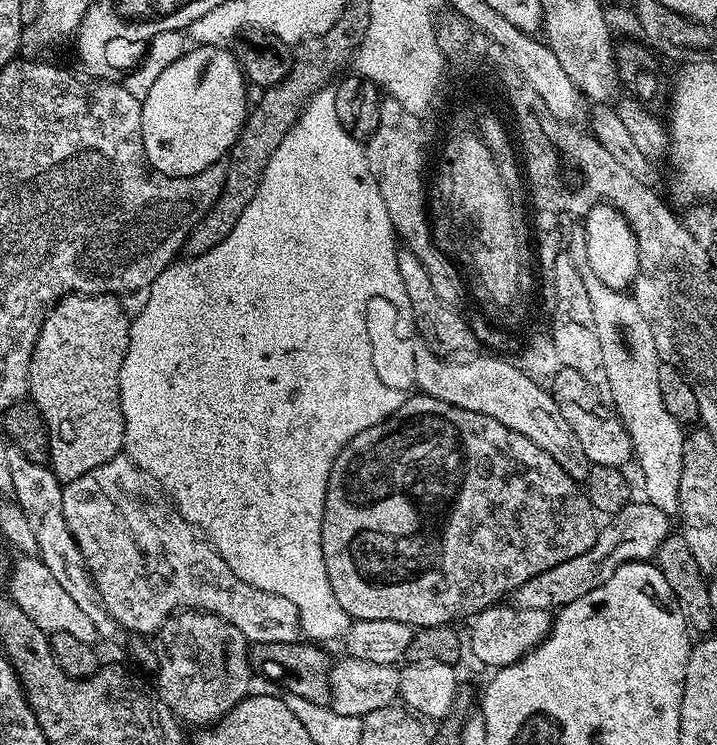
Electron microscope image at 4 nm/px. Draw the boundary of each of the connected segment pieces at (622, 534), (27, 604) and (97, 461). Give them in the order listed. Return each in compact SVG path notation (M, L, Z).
M629 502L625 508L611 513L608 525L601 527L596 533L594 546L586 550L586 554L578 554L578 558L570 558L559 566L550 566L550 570L542 570L542 574L534 574L530 582L522 582L522 586L511 593L510 604L522 610L546 610L555 613L565 608L570 602L582 598L582 594L590 594L618 566L629 564L635 560L651 561L655 557L658 546L673 531L673 521L658 506L647 502Z
M21 555L18 560L17 564L15 561L11 565L6 592L20 607L22 614L26 614L26 618L30 618L30 622L34 622L34 626L38 626L44 632L70 634L78 638L78 642L95 645L98 637L94 630L94 622L90 622L90 618L82 614L80 607L70 599L70 594L66 594L66 590L56 581L54 574L50 574L48 567L35 556Z
M75 294L66 296L64 299L56 301L48 309L48 315L44 317L40 333L36 339L33 360L30 362L28 396L44 419L44 425L48 431L48 464L53 474L61 482L82 478L82 474L86 474L90 470L94 470L98 466L110 462L114 457L121 455L124 446L124 415L120 405L120 371L122 370L122 362L126 358L126 350L128 349L130 316L124 313L124 308L120 304L123 303L114 296L77 296Z

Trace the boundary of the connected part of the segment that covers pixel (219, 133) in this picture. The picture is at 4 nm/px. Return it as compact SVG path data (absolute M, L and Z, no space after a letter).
M205 44L192 46L185 56L172 60L152 80L148 93L142 96L142 142L146 158L162 174L167 176L193 176L206 166L221 163L232 151L234 142L248 119L250 100L247 96L249 85L244 79L240 61L228 53L224 46Z

